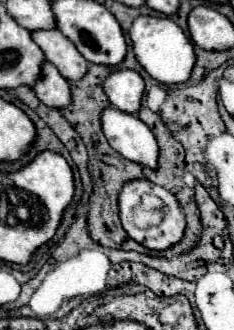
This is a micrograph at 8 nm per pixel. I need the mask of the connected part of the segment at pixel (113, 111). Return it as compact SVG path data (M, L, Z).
M105 108L101 114L101 124L107 142L127 160L155 168L159 158L159 146L149 130L135 114L125 114L117 108Z

